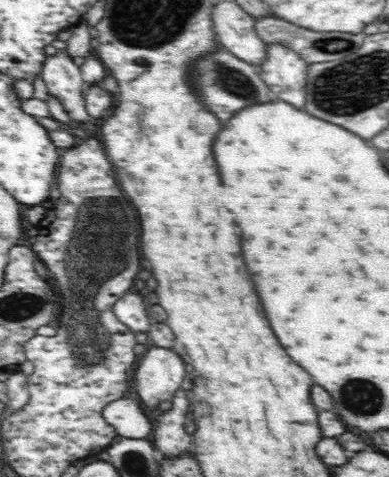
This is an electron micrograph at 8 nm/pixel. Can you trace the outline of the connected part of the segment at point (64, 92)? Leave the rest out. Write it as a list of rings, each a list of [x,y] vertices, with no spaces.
[[[59,52],[45,56],[43,72],[33,82],[34,97],[48,102],[49,96],[54,96],[70,118],[75,118],[75,122],[89,122],[91,116],[85,108],[83,83],[80,67],[66,52]]]

